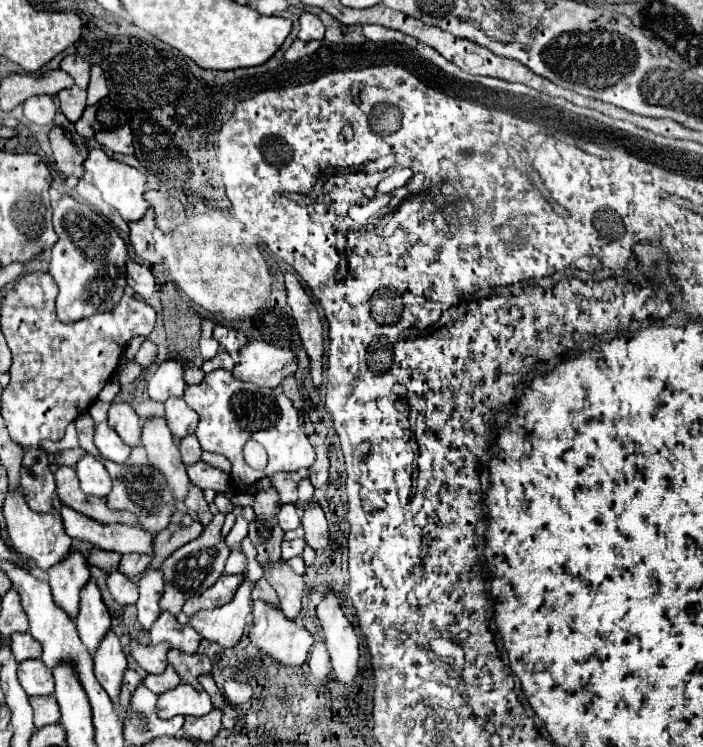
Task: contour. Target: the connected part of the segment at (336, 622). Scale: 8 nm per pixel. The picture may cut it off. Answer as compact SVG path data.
M326 593L316 607L316 615L322 625L324 641L332 659L332 669L336 677L346 685L356 685L358 677L358 635L346 619L340 601L334 593Z

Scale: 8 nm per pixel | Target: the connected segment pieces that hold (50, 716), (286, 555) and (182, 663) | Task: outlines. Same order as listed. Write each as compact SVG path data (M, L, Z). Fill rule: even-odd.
M52 695L30 697L30 705L34 709L34 725L36 725L36 729L60 721L60 707L58 707L58 701Z
M292 539L292 541L282 541L282 559L288 561L296 555L300 555L304 549L304 539Z
M172 649L168 653L168 663L178 671L182 683L190 683L192 687L200 687L198 677L204 675L204 673L210 673L210 669L212 669L210 657L198 655L198 653L186 655L178 649Z

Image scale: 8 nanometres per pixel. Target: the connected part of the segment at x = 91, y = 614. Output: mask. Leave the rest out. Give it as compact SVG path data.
M90 579L80 593L80 611L76 617L76 625L82 643L90 653L94 653L98 649L98 643L110 629L110 613L94 579Z

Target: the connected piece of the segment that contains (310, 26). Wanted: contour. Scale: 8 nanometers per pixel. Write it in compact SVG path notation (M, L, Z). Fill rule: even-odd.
M300 13L300 33L298 37L302 41L314 41L314 39L324 39L326 27L322 25L320 17L314 13Z

